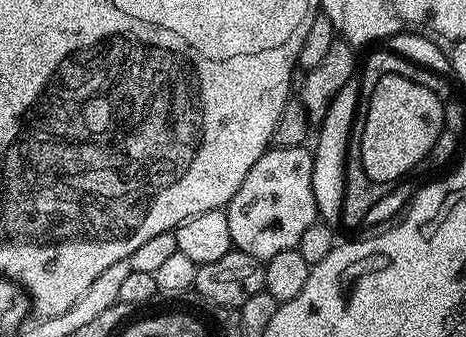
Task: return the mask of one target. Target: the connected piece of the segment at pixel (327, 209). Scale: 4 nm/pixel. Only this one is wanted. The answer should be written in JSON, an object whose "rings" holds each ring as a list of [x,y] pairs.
{"rings":[[[352,76],[345,85],[342,85],[338,96],[331,102],[326,117],[318,125],[318,139],[316,147],[313,146],[312,149],[311,185],[314,188],[317,214],[321,222],[332,226],[340,223],[341,210],[344,208],[346,154],[353,119],[358,108],[359,87],[360,80],[357,76]]]}

